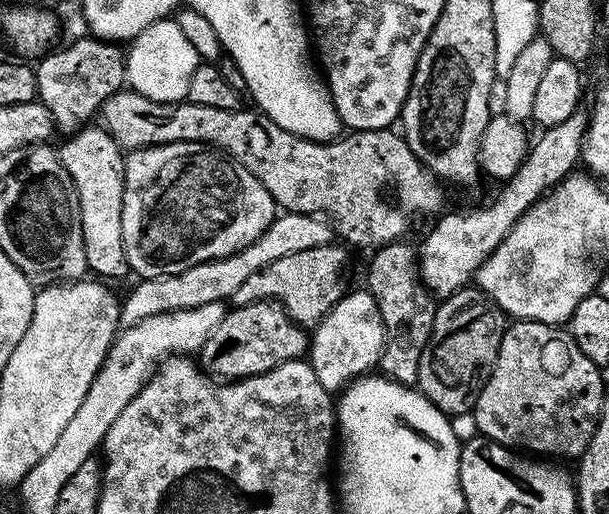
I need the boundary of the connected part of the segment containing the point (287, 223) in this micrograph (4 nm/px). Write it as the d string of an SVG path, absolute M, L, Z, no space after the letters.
M281 213L277 215L270 228L262 232L258 240L254 240L254 244L242 248L238 254L194 264L194 268L186 268L177 274L163 274L157 278L137 281L138 284L129 294L128 299L123 299L119 321L131 324L171 310L185 310L211 302L224 302L236 295L238 288L242 288L242 283L249 276L254 276L258 268L266 268L266 264L273 263L274 260L293 252L329 245L333 238L333 228L325 217L313 214Z

